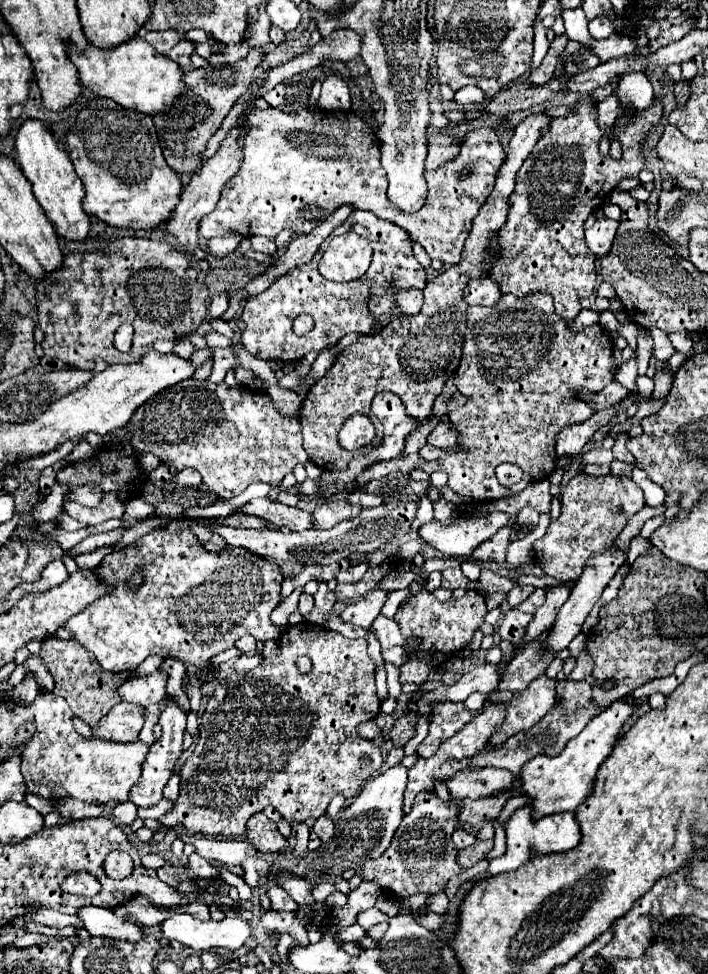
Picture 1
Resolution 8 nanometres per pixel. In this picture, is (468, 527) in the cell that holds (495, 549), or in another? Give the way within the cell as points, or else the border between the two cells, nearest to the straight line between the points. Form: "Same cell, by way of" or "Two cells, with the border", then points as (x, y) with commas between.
Two cells, with the border (471, 560), (472, 551), (475, 548), (485, 543), (485, 540), (489, 540), (491, 536), (494, 536), (501, 528), (508, 524)

